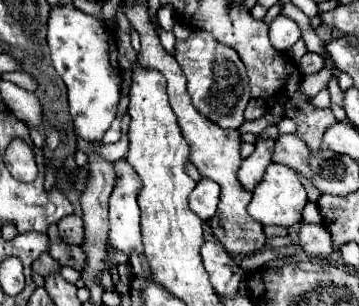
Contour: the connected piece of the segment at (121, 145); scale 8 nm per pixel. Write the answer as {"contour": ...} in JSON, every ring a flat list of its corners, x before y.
{"contour":[[126,112,124,116,122,116,122,138,116,142,116,144,110,144,110,146,102,146,102,156,106,156,106,160,112,160,112,162,116,162,116,160,120,160,120,158,124,158,126,156,126,152,128,152,128,124,130,124,130,114]]}

